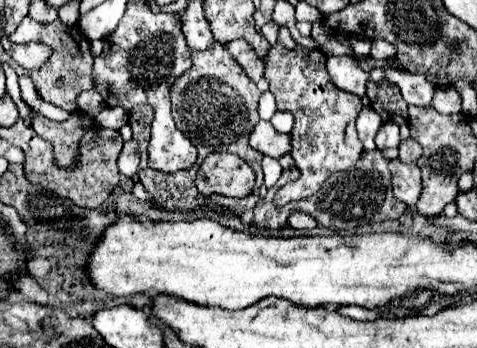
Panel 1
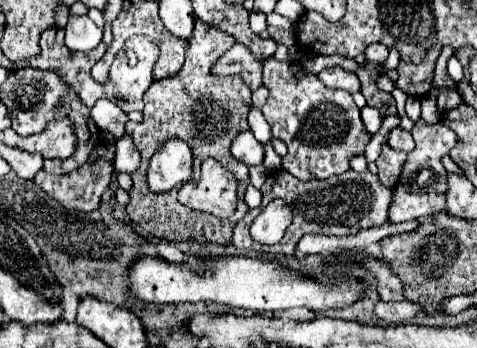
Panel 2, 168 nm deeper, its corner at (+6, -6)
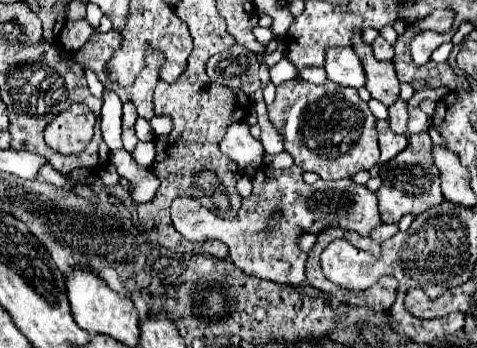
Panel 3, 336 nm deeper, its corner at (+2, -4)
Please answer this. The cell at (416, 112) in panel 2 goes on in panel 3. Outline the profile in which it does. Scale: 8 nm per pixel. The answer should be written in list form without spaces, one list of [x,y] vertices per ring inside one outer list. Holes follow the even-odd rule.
[[[415,108],[413,112],[409,112],[409,134],[419,134],[419,132],[425,132],[427,128],[429,128],[429,116],[423,112],[423,110],[419,110],[419,108]]]

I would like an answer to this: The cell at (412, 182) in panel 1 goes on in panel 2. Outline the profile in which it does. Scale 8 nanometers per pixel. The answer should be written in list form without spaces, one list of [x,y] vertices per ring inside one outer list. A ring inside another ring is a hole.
[[[383,144],[381,156],[377,158],[377,168],[379,168],[381,184],[385,184],[387,188],[393,188],[393,182],[397,182],[405,158],[407,158],[405,152],[397,152],[389,144]]]

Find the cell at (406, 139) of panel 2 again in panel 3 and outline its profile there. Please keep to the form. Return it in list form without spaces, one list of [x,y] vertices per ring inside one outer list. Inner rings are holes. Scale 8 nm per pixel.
[[[397,100],[397,102],[389,108],[389,124],[391,124],[391,130],[393,130],[395,134],[409,136],[409,132],[407,132],[409,112],[407,112],[407,104],[405,104],[403,100]]]

